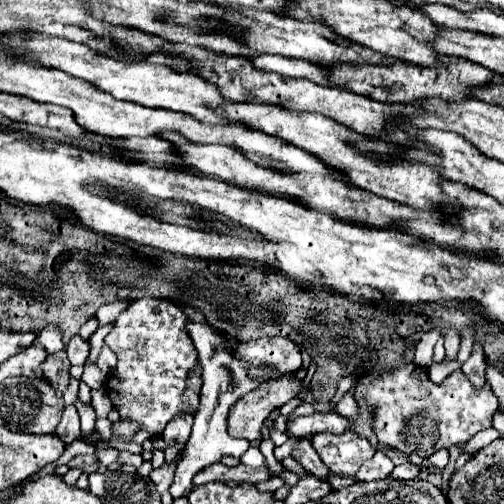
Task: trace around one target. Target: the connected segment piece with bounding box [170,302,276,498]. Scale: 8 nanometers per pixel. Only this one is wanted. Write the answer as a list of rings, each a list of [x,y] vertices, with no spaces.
[[[178,302],[178,306],[186,312],[186,320],[188,320],[188,330],[190,330],[190,338],[194,338],[194,346],[198,348],[198,362],[202,364],[202,394],[200,394],[200,410],[194,416],[194,428],[192,428],[192,436],[186,442],[182,460],[176,466],[176,476],[174,476],[174,484],[170,486],[170,492],[174,498],[184,496],[188,490],[194,488],[192,478],[194,472],[198,472],[202,466],[210,466],[214,462],[220,462],[222,456],[236,456],[240,458],[250,442],[242,440],[242,438],[232,438],[228,434],[226,428],[226,420],[228,420],[228,410],[248,392],[252,392],[254,388],[258,388],[258,384],[262,380],[272,378],[276,372],[270,370],[266,374],[262,374],[260,378],[250,378],[250,364],[242,364],[242,360],[238,360],[232,354],[232,348],[226,340],[226,336],[222,336],[220,332],[216,332],[206,318],[202,316],[202,312],[198,312],[196,308]]]

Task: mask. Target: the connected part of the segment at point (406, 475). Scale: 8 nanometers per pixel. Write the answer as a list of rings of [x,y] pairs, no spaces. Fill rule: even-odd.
[[[406,462],[406,464],[400,464],[400,466],[396,466],[392,472],[390,472],[390,476],[394,476],[394,478],[400,478],[400,480],[414,480],[414,478],[418,478],[418,474],[420,474],[420,468],[418,466],[414,466],[412,462]]]

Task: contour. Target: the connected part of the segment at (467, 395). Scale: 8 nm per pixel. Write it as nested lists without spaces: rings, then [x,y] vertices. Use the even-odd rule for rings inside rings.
[[[404,364],[394,370],[378,374],[364,390],[364,404],[368,406],[372,414],[372,430],[378,442],[390,446],[392,450],[402,452],[404,456],[410,456],[416,452],[420,458],[428,458],[440,448],[452,448],[454,444],[468,442],[480,430],[492,428],[492,416],[498,410],[498,398],[494,396],[490,384],[486,384],[484,388],[476,388],[462,374],[462,370],[452,372],[442,384],[434,384],[430,382],[424,368],[416,364]]]

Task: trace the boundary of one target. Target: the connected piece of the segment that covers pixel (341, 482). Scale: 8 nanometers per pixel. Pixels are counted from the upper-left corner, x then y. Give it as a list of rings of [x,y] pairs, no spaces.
[[[330,474],[326,478],[326,482],[332,486],[332,490],[338,490],[338,488],[344,488],[344,486],[354,484],[354,476],[336,476],[336,474]]]

